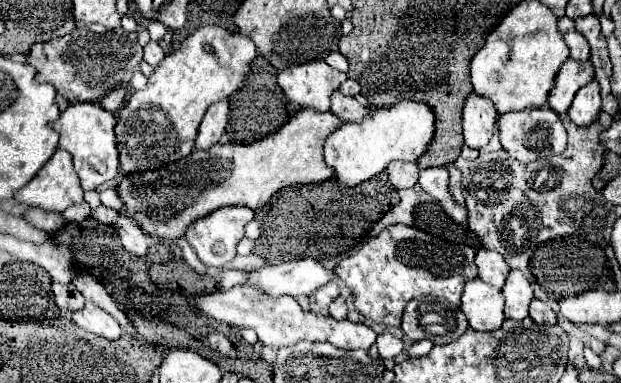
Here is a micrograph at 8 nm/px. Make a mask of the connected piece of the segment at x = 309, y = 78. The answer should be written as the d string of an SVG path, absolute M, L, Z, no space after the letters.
M324 60L290 66L278 72L278 84L284 96L290 102L316 112L330 110L332 90L336 90L346 78L344 72L330 68Z

